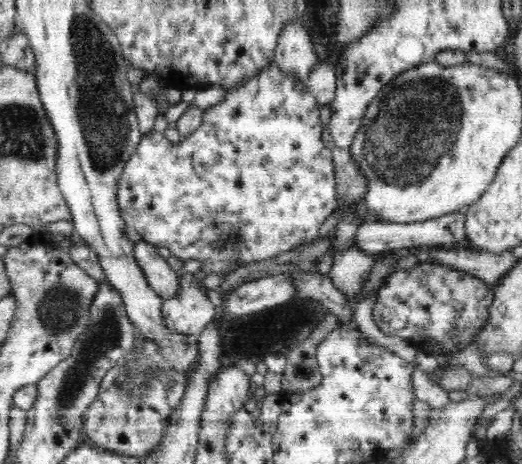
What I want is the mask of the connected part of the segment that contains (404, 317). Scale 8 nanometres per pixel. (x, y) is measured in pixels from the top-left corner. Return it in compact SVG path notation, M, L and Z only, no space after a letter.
M421 262L412 269L393 271L377 289L376 297L372 314L383 333L401 337L416 346L435 345L443 348L443 352L450 352L471 343L485 325L494 293L491 286L473 275L459 270L449 270L439 264Z

